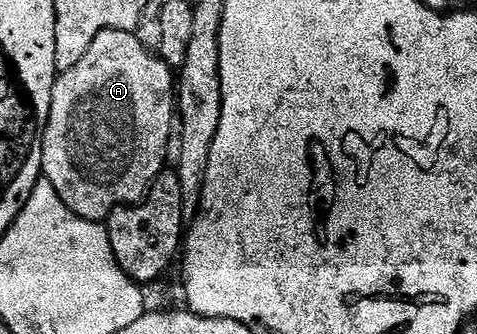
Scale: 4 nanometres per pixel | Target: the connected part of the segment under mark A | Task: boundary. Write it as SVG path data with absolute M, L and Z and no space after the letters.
M101 31L78 64L54 80L50 116L42 138L42 174L76 217L102 223L118 207L128 207L146 198L150 186L167 166L166 150L171 150L175 131L175 72L149 51L135 32Z

